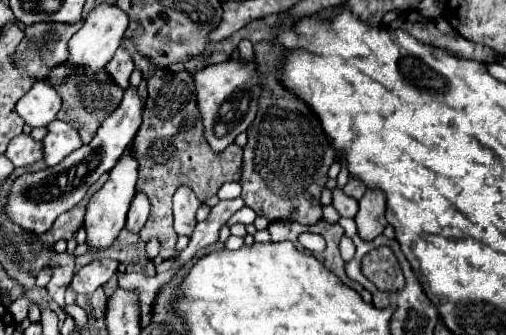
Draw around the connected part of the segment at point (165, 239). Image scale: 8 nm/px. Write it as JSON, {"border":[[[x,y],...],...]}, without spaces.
{"border":[[[123,39],[121,48],[127,49],[135,59],[135,65],[143,71],[147,79],[147,101],[143,123],[139,127],[137,137],[133,139],[135,157],[139,159],[139,181],[137,189],[145,191],[151,201],[151,215],[147,225],[139,231],[139,237],[145,241],[159,239],[163,249],[163,259],[169,259],[175,253],[177,235],[173,231],[173,215],[171,215],[171,197],[179,185],[189,185],[199,201],[205,201],[217,195],[219,187],[227,181],[239,181],[243,169],[243,149],[237,145],[229,145],[221,153],[213,153],[209,143],[205,141],[205,131],[201,125],[201,115],[197,109],[193,75],[189,71],[169,71],[165,67],[153,65],[147,57],[137,53],[137,45],[133,39]]]}

